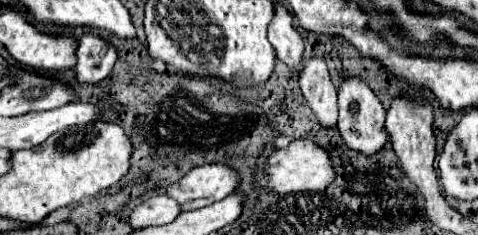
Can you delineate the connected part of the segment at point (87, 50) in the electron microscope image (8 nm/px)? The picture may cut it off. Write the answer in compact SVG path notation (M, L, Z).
M83 35L77 47L75 81L79 83L99 83L103 81L117 61L117 51L113 45L105 43L97 35Z

